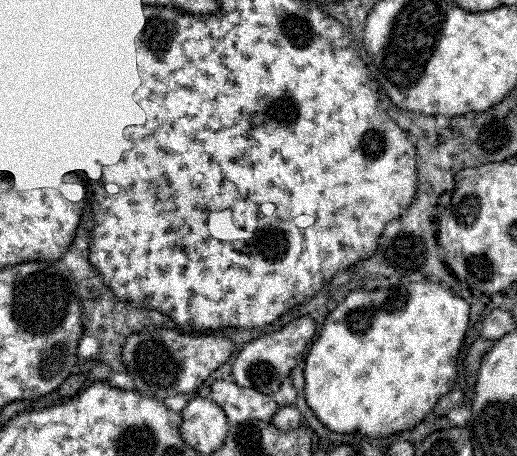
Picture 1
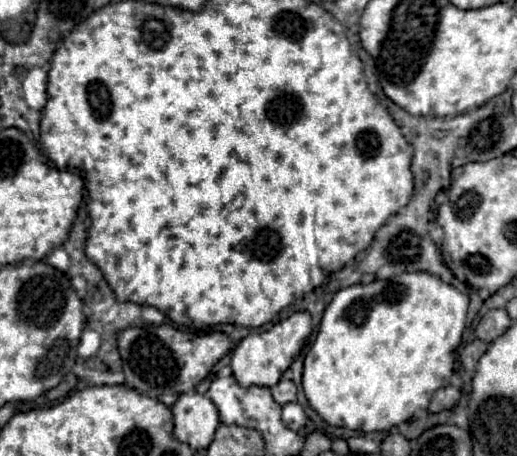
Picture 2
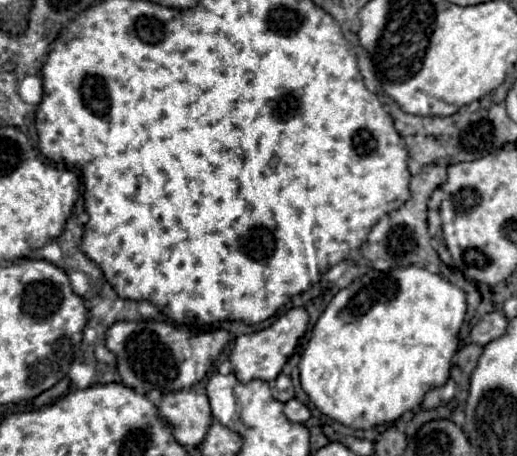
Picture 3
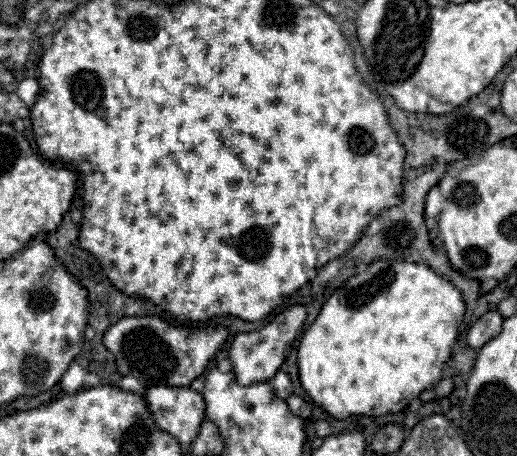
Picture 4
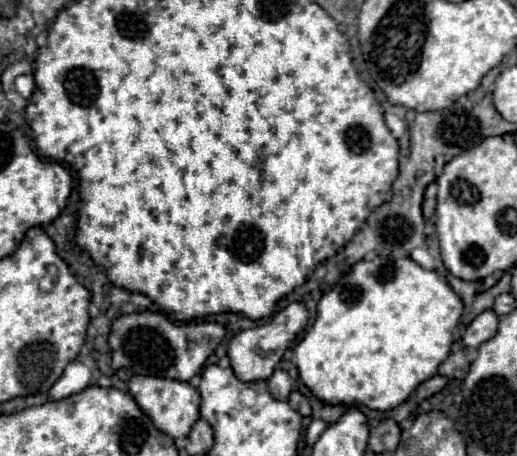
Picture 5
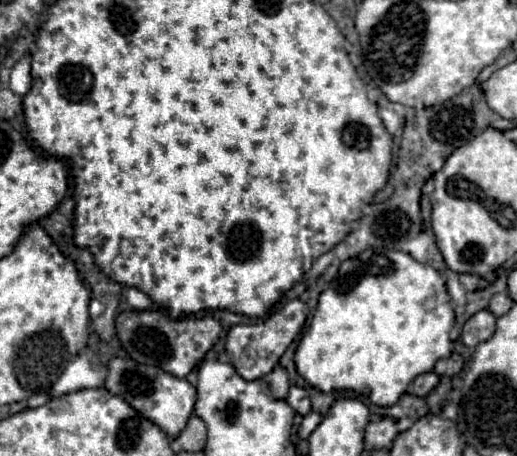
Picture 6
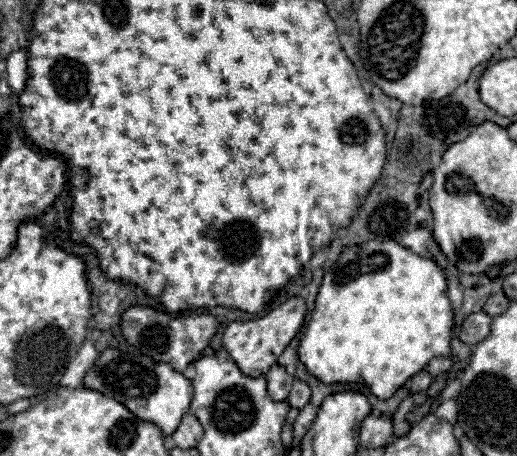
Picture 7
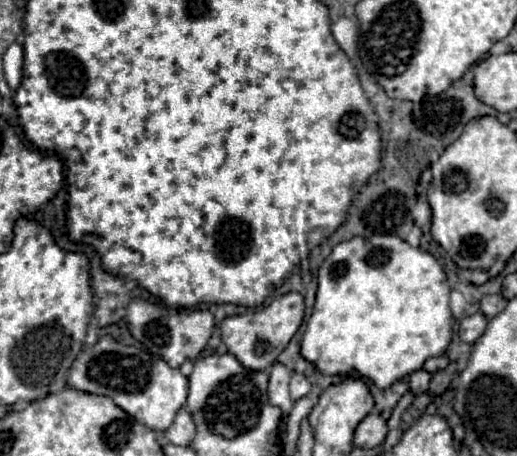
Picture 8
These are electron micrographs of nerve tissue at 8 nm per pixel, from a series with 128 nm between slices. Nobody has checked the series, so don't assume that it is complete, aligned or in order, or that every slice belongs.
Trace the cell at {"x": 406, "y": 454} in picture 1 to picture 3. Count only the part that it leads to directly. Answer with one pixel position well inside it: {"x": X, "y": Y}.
{"x": 393, "y": 444}

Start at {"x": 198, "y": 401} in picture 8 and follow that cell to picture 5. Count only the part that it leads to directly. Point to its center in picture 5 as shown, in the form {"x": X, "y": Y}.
{"x": 256, "y": 438}

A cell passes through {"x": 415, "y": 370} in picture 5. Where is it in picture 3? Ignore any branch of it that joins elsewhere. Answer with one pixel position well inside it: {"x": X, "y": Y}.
{"x": 388, "y": 339}

